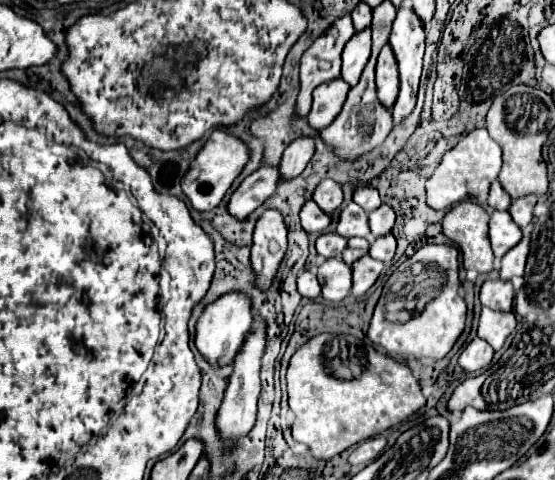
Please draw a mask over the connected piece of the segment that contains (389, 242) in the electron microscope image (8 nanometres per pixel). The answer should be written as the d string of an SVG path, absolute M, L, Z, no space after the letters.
M392 233L374 239L374 243L372 243L372 247L370 247L370 255L372 255L374 259L384 261L384 263L390 263L390 261L392 261L394 251L396 251L396 239L394 239Z

